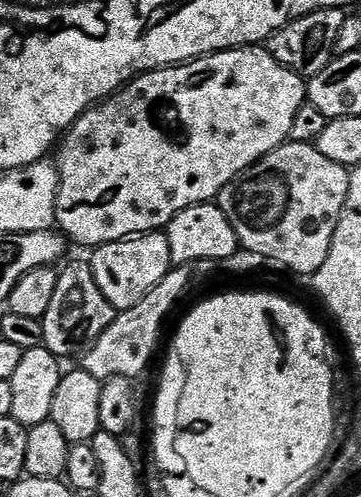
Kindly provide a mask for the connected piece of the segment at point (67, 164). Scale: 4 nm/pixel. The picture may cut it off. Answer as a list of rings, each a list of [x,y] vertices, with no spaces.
[[[248,46],[245,48],[230,48],[224,52],[212,52],[210,56],[201,56],[194,60],[188,60],[186,64],[173,64],[169,68],[155,68],[152,72],[144,72],[141,76],[136,76],[134,80],[123,85],[118,92],[110,95],[105,100],[100,100],[97,104],[92,104],[65,133],[65,139],[58,145],[57,153],[57,167],[59,170],[59,193],[57,194],[57,206],[55,207],[55,223],[58,231],[72,245],[80,244],[83,248],[94,250],[100,248],[103,244],[109,242],[117,242],[118,240],[125,240],[133,236],[141,236],[145,232],[158,232],[166,229],[167,225],[171,223],[171,219],[177,214],[181,214],[181,210],[185,210],[194,204],[210,204],[221,194],[221,190],[225,190],[225,186],[229,186],[229,182],[233,182],[233,178],[237,178],[246,168],[251,168],[261,158],[265,158],[265,154],[269,154],[273,150],[277,150],[282,144],[288,143],[291,138],[291,131],[293,130],[293,118],[297,114],[297,110],[301,110],[301,106],[307,100],[307,85],[304,77],[297,75],[293,70],[289,70],[285,66],[281,66],[281,62],[277,62],[277,58],[273,58],[273,54],[267,52],[266,47],[263,46]]]

